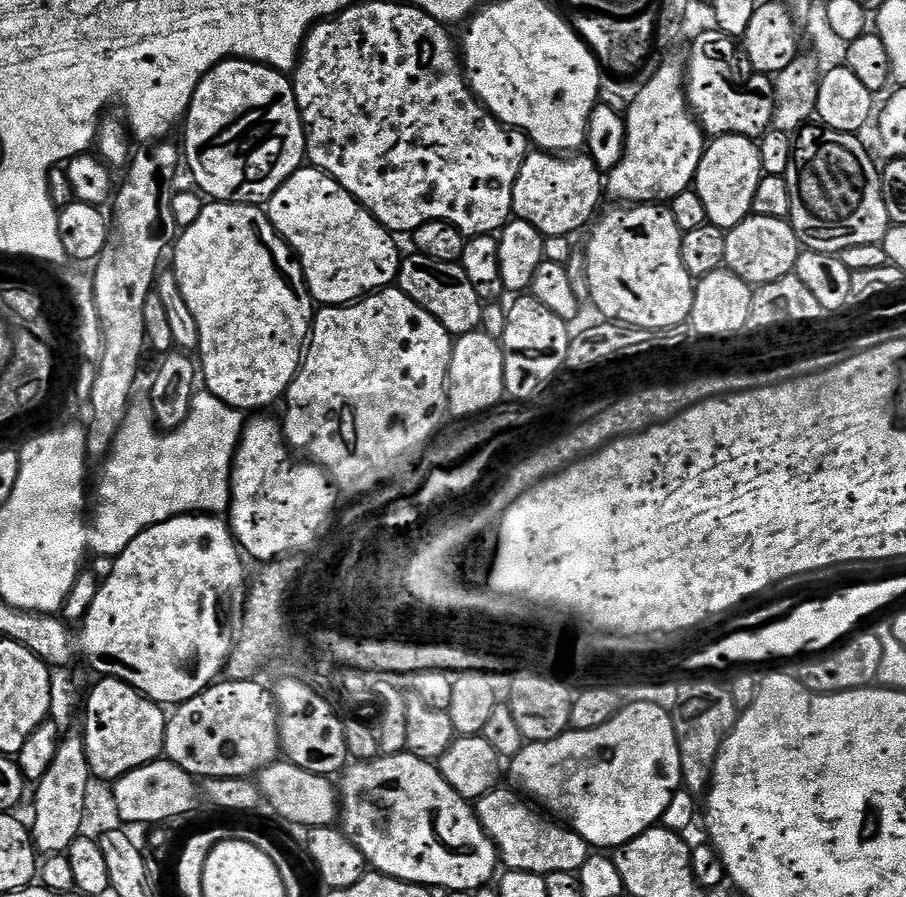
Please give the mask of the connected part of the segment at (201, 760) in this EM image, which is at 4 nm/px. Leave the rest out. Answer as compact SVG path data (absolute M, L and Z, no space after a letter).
M221 679L211 684L202 694L179 705L176 712L167 717L168 729L164 732L163 755L172 764L182 766L192 776L213 780L214 778L255 777L266 766L277 763L280 751L280 714L276 697L259 684L259 679Z

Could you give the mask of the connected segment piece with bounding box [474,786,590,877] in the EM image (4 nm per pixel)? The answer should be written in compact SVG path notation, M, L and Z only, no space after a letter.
M497 786L474 804L481 826L496 844L503 867L514 872L533 872L542 877L555 872L579 873L582 862L586 862L590 855L590 845L572 828L547 815L539 816L535 812L537 809L519 791L511 792L504 787Z

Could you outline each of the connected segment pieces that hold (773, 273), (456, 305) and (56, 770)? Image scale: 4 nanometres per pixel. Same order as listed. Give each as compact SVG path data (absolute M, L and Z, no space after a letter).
M750 215L738 222L738 226L727 229L727 234L724 267L747 284L780 284L783 276L791 277L795 273L802 245L788 220Z
M419 254L411 255L405 255L401 259L399 288L414 302L418 302L422 310L438 318L438 322L446 326L446 330L452 337L477 331L481 327L480 319L484 316L485 305L480 299L478 290L474 290L474 286L470 283L470 278L466 278L466 270L461 264L438 262L434 258Z
M68 731L61 739L58 754L43 778L37 781L34 800L34 822L31 833L33 844L39 853L55 855L65 853L80 835L83 814L85 813L86 789L92 779L89 759L86 758L83 733Z

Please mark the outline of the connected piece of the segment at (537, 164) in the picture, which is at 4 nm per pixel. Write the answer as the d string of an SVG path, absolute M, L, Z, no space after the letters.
M532 150L524 159L522 170L514 182L512 215L530 222L530 226L534 226L545 237L572 236L579 228L587 229L590 221L597 215L596 207L600 204L600 192L602 196L602 173L591 156L572 154L565 158L560 154Z

